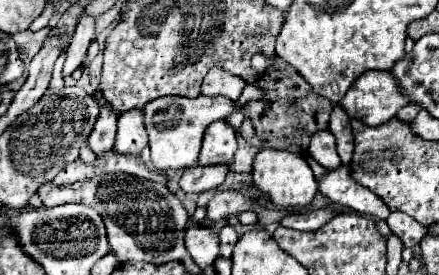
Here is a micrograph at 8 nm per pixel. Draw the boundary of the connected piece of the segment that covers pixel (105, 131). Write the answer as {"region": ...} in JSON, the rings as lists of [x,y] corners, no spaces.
{"region":[[[96,100],[100,106],[100,114],[98,114],[98,122],[94,124],[94,130],[88,136],[88,144],[92,148],[94,154],[102,154],[106,150],[110,150],[114,146],[114,138],[116,138],[116,122],[118,122],[118,112],[112,110],[106,100]]]}

